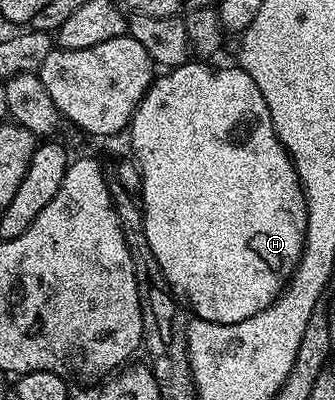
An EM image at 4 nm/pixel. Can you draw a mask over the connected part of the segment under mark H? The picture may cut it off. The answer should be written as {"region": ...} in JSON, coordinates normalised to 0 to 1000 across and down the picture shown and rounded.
{"region":[[[558,155],[534,170],[487,178],[400,278],[382,343],[388,340],[388,360],[400,368],[394,390],[424,420],[418,508],[430,535],[430,585],[442,585],[454,635],[466,635],[466,655],[478,655],[478,675],[490,675],[490,695],[507,710],[507,728],[588,798],[636,810],[701,810],[728,805],[776,785],[776,775],[806,768],[839,738],[848,705],[875,690],[878,668],[890,663],[913,603],[913,498],[878,400],[818,323],[812,285],[800,275],[800,255],[788,255],[788,235],[776,235],[776,215],[764,215],[764,205],[752,205],[746,188],[728,178],[624,170],[615,160],[624,158]]]}

